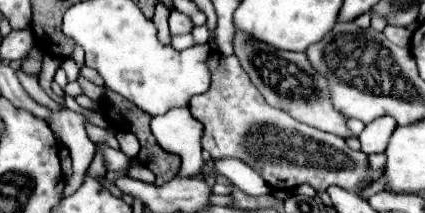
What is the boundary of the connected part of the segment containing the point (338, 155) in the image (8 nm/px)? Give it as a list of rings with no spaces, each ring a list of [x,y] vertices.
[[[211,52],[209,68],[213,76],[211,88],[191,98],[189,110],[203,124],[203,150],[215,160],[239,158],[247,162],[273,190],[289,190],[301,184],[327,190],[331,184],[337,184],[353,194],[361,194],[363,180],[369,176],[367,154],[351,150],[341,136],[301,124],[287,112],[269,106],[235,56]]]

